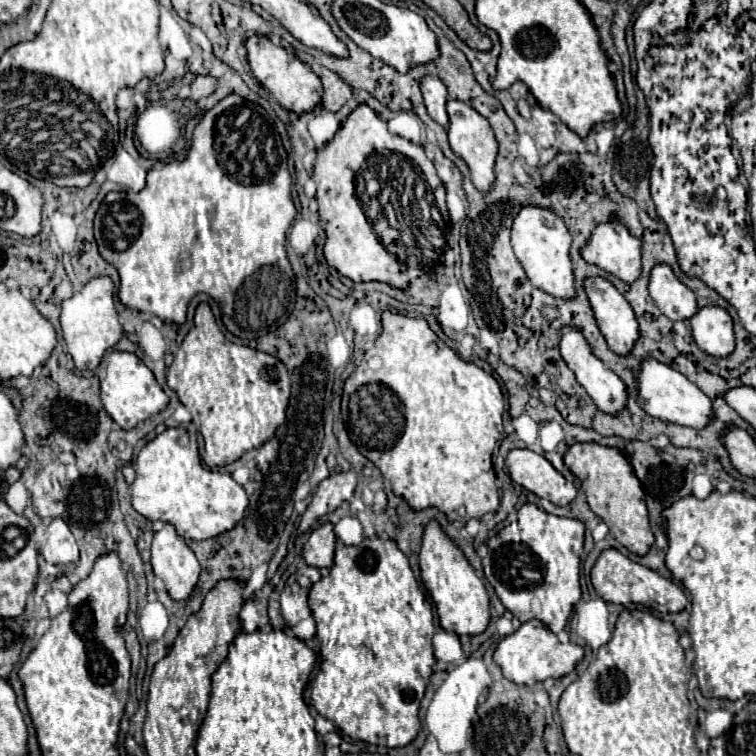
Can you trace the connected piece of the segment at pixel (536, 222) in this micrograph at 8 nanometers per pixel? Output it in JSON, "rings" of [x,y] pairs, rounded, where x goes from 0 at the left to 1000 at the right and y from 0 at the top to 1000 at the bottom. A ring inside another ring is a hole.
{"rings":[[[698,270],[698,272],[690,272],[685,286],[680,288],[680,296],[677,296],[677,328],[680,328],[680,336],[683,341],[688,344],[690,354],[696,357],[696,365],[698,370],[730,389],[730,392],[738,392],[738,394],[754,394],[759,392],[759,378],[757,378],[757,347],[754,347],[754,307],[746,296],[746,291],[733,283],[728,275],[720,275],[720,272],[712,272],[712,270]]]}

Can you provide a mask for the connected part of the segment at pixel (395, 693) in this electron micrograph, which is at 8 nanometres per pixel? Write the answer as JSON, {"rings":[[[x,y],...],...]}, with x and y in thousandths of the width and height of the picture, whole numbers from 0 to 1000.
{"rings":[[[481,712],[474,722],[447,717],[442,749],[421,772],[415,772],[415,778],[410,778],[407,802],[421,828],[418,847],[423,849],[426,868],[423,886],[410,910],[413,934],[466,979],[508,989],[542,984],[556,966],[550,944],[577,870],[571,865],[571,799],[548,765],[537,733],[521,714]]]}

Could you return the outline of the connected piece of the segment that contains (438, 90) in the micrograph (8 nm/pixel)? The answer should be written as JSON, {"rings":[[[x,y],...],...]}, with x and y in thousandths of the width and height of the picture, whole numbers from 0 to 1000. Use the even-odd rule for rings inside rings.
{"rings":[[[558,101],[556,103],[556,122],[558,122],[558,130],[561,130],[561,140],[569,151],[571,159],[577,159],[582,167],[590,167],[593,164],[593,153],[590,153],[590,114],[585,111],[585,106],[577,101]]]}

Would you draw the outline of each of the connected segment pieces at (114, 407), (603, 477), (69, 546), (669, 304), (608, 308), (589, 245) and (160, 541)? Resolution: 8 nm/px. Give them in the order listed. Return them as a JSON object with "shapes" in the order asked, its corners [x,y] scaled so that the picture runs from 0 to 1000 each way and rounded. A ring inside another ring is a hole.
{"shapes":[[[[151,463],[143,471],[140,500],[135,505],[135,534],[159,566],[175,569],[193,553],[214,545],[222,537],[222,524],[204,503],[204,495],[193,487],[193,481],[180,468]]],[[[765,585],[749,595],[746,614],[765,635],[770,635],[770,648],[783,677],[804,693],[807,706],[836,733],[852,735],[865,720],[865,706],[860,701],[847,635],[839,630],[839,619],[833,619],[828,602],[815,593],[794,590],[786,585]]],[[[71,685],[63,693],[58,704],[58,717],[53,722],[53,733],[66,746],[95,746],[103,741],[101,712],[85,688]]],[[[868,349],[860,360],[860,392],[886,423],[910,423],[921,413],[918,386],[905,378],[884,349]]],[[[780,365],[772,370],[772,384],[780,397],[788,429],[799,442],[804,458],[828,468],[844,450],[844,426],[828,394],[794,365]]],[[[820,294],[791,296],[778,320],[767,328],[775,347],[817,365],[825,373],[839,373],[847,360],[847,317],[831,310]]],[[[225,690],[204,706],[201,751],[204,759],[217,770],[220,783],[228,794],[251,791],[265,762],[265,746]]]]}

